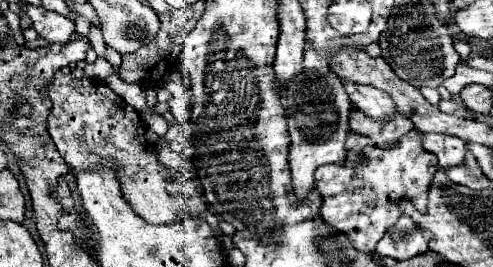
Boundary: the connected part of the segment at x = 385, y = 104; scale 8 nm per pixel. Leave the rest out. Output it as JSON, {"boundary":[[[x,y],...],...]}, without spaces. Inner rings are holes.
{"boundary":[[[344,80],[344,88],[346,88],[352,104],[372,118],[384,120],[396,112],[392,98],[388,94],[384,94],[384,90],[378,90],[374,86],[366,86],[366,84],[348,82],[348,80]]]}

